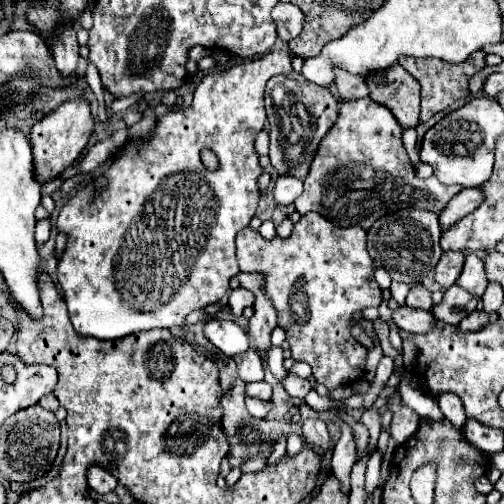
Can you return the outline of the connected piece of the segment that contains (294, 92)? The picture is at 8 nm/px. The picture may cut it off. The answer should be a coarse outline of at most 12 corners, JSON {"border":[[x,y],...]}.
{"border":[[300,72],[266,84],[270,162],[304,178],[338,116]]}

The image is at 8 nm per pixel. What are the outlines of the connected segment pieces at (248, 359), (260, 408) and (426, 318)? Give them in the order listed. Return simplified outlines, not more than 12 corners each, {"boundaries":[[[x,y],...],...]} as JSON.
{"boundaries":[[[252,348],[234,356],[244,382],[264,380],[260,356]],[[246,398],[246,408],[254,418],[264,418],[270,402]],[[410,306],[392,310],[400,330],[424,334],[436,324],[432,312]]]}

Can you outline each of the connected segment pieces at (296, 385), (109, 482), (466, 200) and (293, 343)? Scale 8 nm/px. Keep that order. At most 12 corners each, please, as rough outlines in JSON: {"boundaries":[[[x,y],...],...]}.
{"boundaries":[[[294,374],[282,386],[294,398],[306,398],[312,390],[308,380]],[[100,466],[88,470],[88,484],[98,494],[110,494],[118,478]],[[480,188],[458,192],[440,212],[448,230],[480,204]],[[310,212],[236,236],[292,358],[328,390],[365,375],[356,310],[380,306],[366,232]]]}

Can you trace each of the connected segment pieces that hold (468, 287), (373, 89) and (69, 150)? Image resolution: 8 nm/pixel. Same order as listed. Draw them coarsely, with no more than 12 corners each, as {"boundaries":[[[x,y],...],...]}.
{"boundaries":[[[466,256],[464,270],[456,284],[482,298],[488,278],[484,262]],[[400,66],[370,72],[370,98],[402,128],[420,116],[420,84]],[[66,100],[30,130],[36,174],[56,178],[94,132],[90,104]]]}

